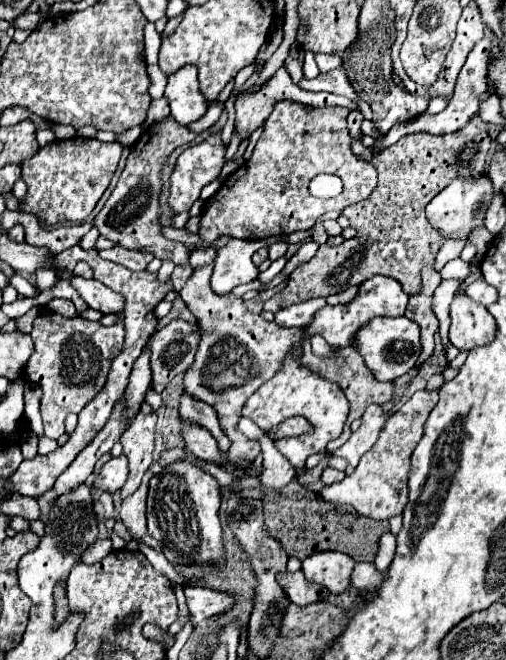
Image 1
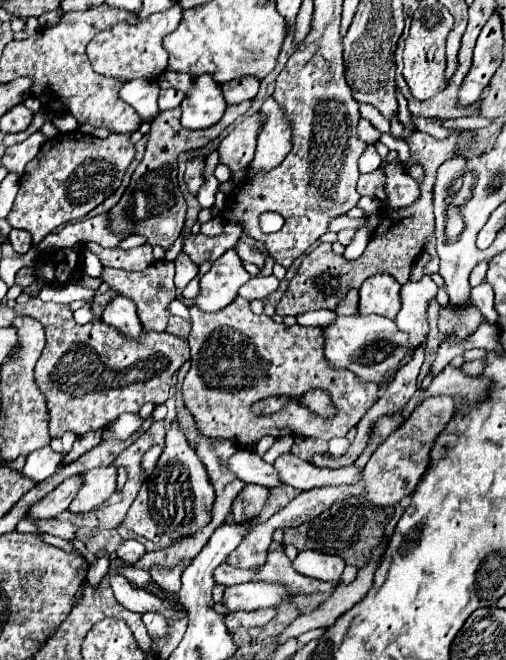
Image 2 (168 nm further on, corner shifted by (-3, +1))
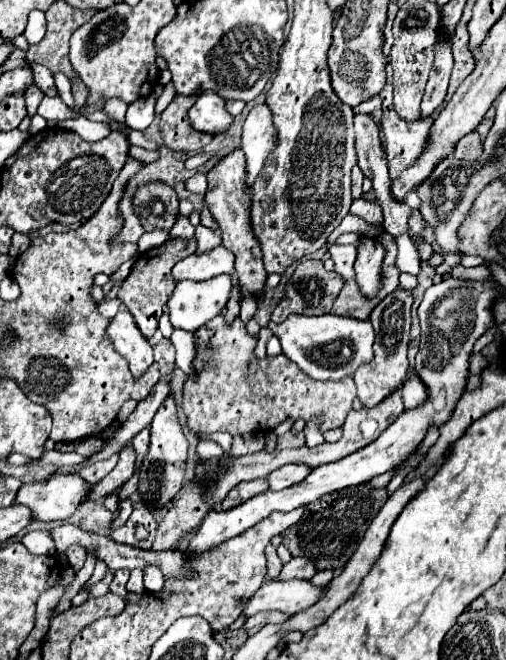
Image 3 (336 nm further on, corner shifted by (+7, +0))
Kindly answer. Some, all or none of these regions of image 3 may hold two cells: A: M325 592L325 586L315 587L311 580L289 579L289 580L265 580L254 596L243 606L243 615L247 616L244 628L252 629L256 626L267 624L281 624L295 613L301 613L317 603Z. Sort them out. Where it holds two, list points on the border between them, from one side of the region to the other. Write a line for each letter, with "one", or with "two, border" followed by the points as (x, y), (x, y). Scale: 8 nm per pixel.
A: two, border (290, 616), (286, 612), (271, 609), (252, 614), (247, 618)

